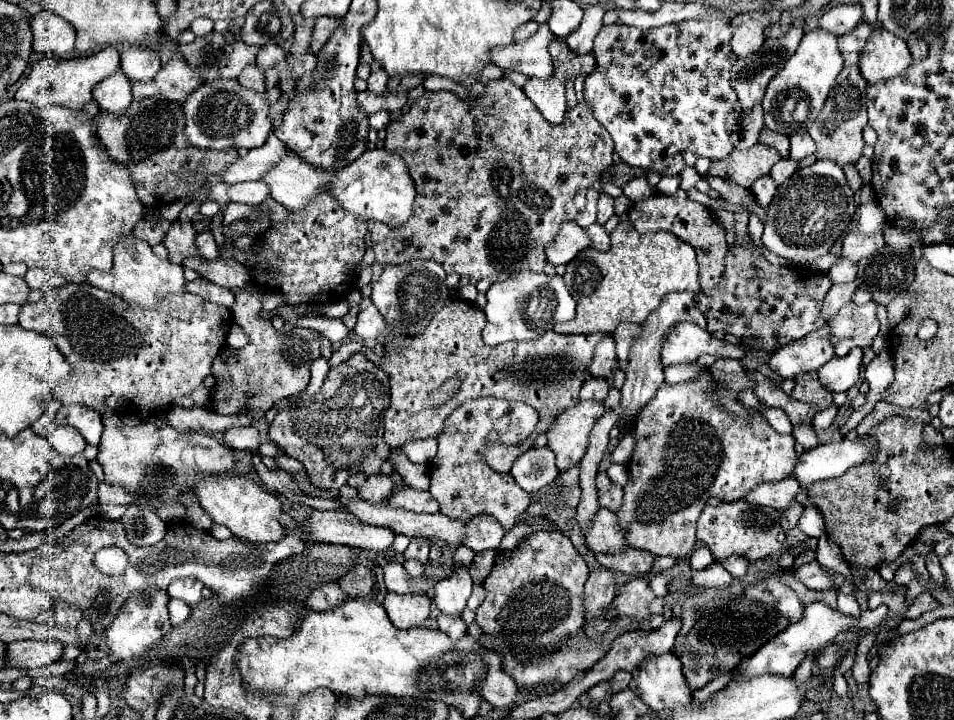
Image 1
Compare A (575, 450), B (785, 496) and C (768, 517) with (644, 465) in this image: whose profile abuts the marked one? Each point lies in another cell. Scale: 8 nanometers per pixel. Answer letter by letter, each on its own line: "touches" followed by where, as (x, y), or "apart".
A: apart
B: touches (765, 482)
C: touches (697, 520)

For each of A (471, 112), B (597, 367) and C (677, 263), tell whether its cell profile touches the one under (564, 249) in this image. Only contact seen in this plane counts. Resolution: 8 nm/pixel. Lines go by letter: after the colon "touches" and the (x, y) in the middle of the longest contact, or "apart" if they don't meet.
A: touches (554, 238)
B: apart
C: touches (576, 254)

